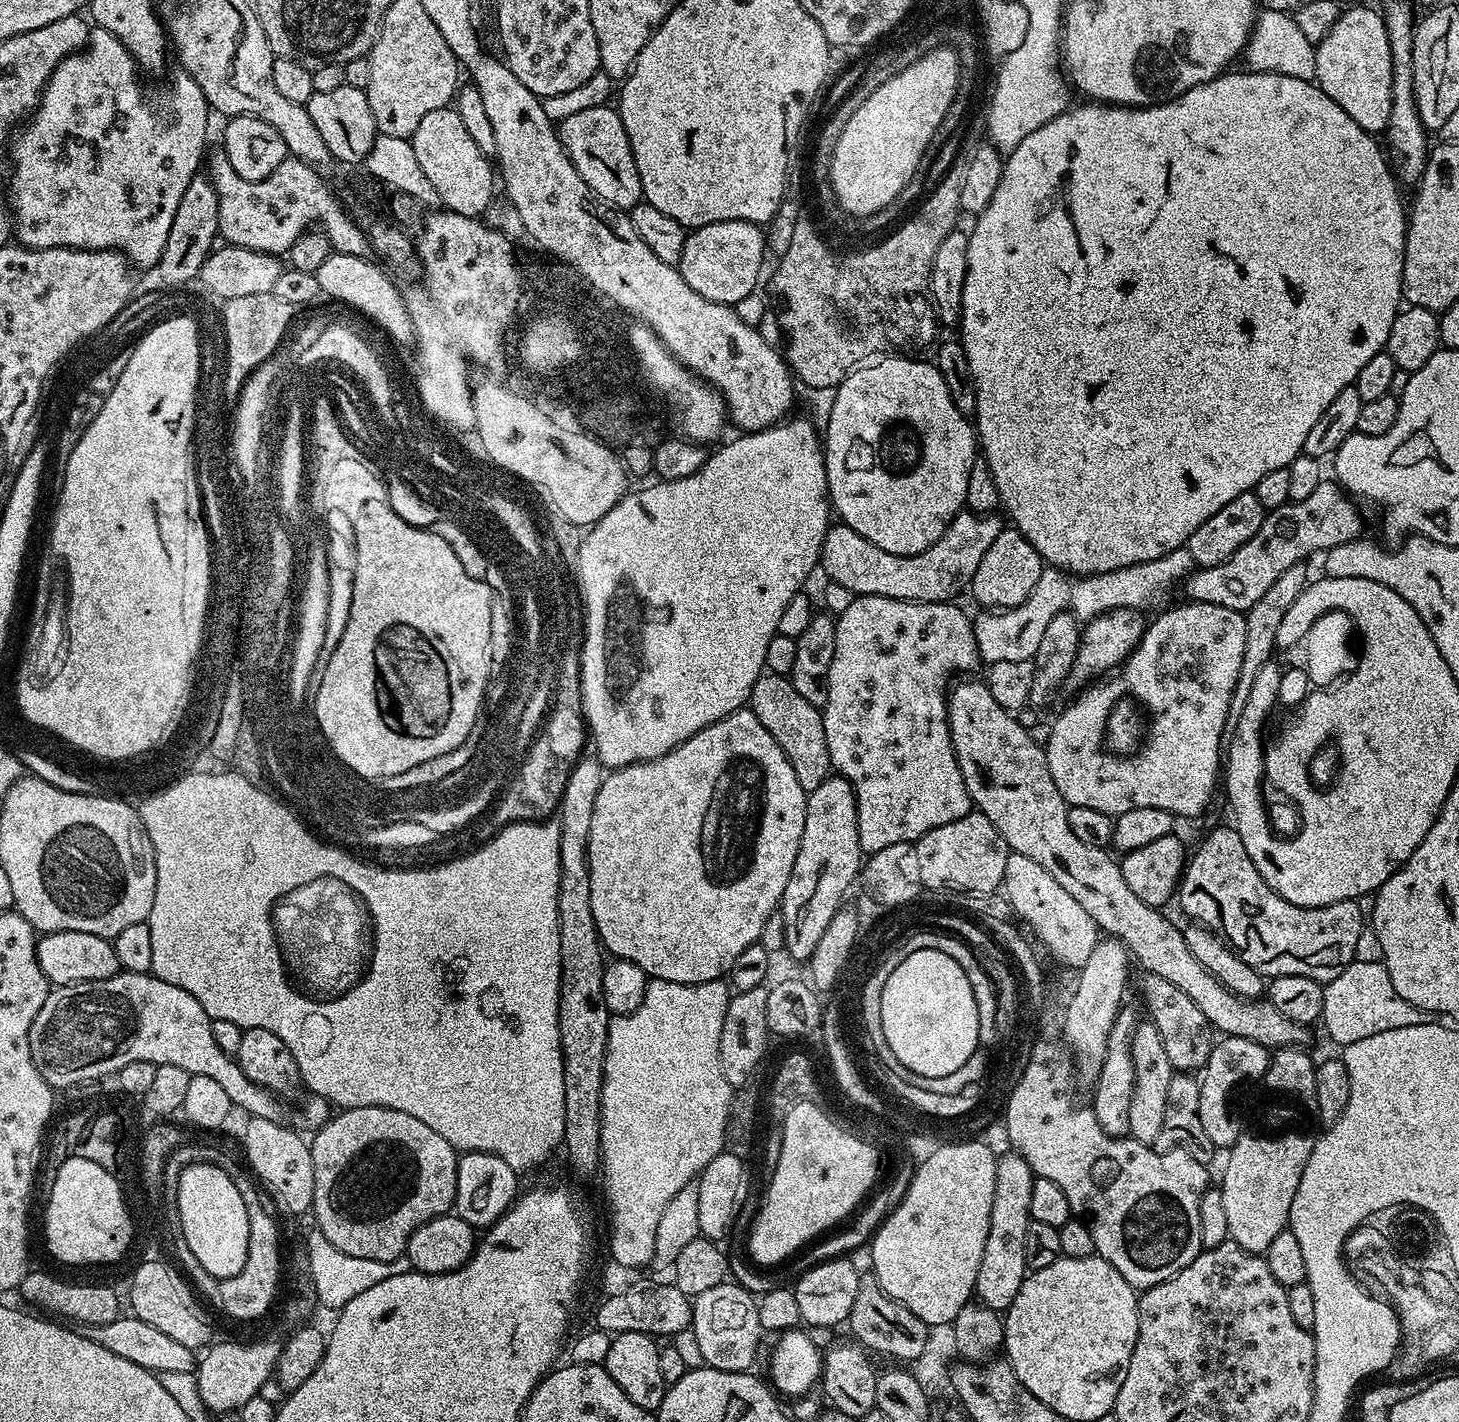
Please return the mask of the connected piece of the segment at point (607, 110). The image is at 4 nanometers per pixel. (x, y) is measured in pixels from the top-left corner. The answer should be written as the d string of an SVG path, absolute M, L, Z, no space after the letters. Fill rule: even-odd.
M603 104L594 106L594 110L570 114L570 118L559 121L558 131L570 162L574 162L574 170L578 170L582 182L586 182L600 200L621 210L630 210L641 203L644 191L638 166L630 150L626 126L622 126L622 118L615 107Z

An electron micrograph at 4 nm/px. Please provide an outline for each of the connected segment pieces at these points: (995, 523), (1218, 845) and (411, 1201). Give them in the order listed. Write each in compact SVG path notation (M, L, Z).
M962 510L946 526L942 538L922 554L899 556L874 546L862 534L850 530L843 522L836 522L828 529L820 550L819 567L824 568L827 579L838 586L846 586L856 596L881 596L895 600L908 600L911 604L946 604L957 599L960 591L967 589L974 578L974 570L994 538L998 538L1002 521L999 515L977 516Z
M1232 826L1214 829L1197 846L1196 853L1191 853L1178 885L1179 900L1188 918L1211 932L1222 933L1242 962L1265 978L1301 976L1321 982L1338 978L1357 959L1360 935L1366 932L1366 912L1357 901L1343 900L1317 908L1299 908L1286 902L1258 874Z
M362 1106L337 1111L321 1128L315 1129L313 1136L316 1137L311 1137L310 1147L314 1162L314 1198L310 1212L311 1215L316 1215L315 1227L319 1232L330 1242L334 1242L334 1246L338 1246L338 1250L343 1250L345 1254L354 1254L354 1258L374 1258L374 1262L390 1262L407 1253L410 1234L414 1234L418 1226L439 1216L447 1216L453 1211L458 1182L458 1153L450 1146L450 1142L446 1142L446 1138L442 1138L442 1134L438 1134L438 1130L430 1130L426 1122L418 1122L418 1118L402 1114L402 1110L390 1110L382 1106Z

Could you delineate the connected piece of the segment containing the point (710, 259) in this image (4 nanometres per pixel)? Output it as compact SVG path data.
M745 220L714 222L710 226L691 229L685 235L682 258L678 265L682 278L686 278L686 286L690 286L690 290L698 290L698 294L702 294L702 298L710 298L710 302L733 306L746 298L746 294L757 291L760 267L764 264L764 236L760 232L763 232L761 225Z

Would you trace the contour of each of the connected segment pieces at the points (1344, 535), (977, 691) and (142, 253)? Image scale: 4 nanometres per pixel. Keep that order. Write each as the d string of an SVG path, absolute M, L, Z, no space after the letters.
M1321 479L1320 485L1307 498L1271 509L1265 515L1262 526L1258 526L1258 534L1254 534L1250 542L1238 546L1238 550L1234 550L1234 554L1230 554L1226 562L1209 568L1196 568L1183 581L1182 588L1184 587L1184 592L1188 595L1185 597L1197 604L1213 604L1226 610L1247 613L1248 608L1254 606L1254 602L1258 602L1258 598L1262 598L1262 594L1266 594L1266 590L1270 590L1270 586L1274 586L1274 582L1278 582L1278 578L1282 578L1282 574L1286 574L1290 566L1307 561L1311 552L1316 552L1319 548L1337 548L1349 544L1351 540L1361 539L1363 532L1360 531L1364 528L1364 520L1360 517L1356 504L1357 501L1349 496L1335 479Z
M964 678L961 684L953 683L948 693L948 725L950 726L950 738L954 746L954 754L958 762L958 770L962 770L962 778L966 782L966 790L970 794L973 805L981 812L986 814L986 818L990 818L990 822L994 822L994 826L998 830L998 834L1002 834L1002 838L1008 844L1012 852L1025 855L1031 861L1038 862L1054 878L1054 881L1061 885L1090 914L1090 918L1097 924L1101 933L1107 934L1111 939L1120 941L1125 948L1128 949L1131 959L1136 960L1144 967L1145 973L1153 972L1158 974L1158 978L1166 978L1166 982L1171 982L1173 986L1178 986L1178 990L1182 990L1182 994L1190 997L1190 1002L1194 1002L1194 1006L1198 1006L1198 1010L1202 1010L1202 1014L1208 1019L1209 1025L1213 1029L1216 1028L1220 1034L1224 1036L1237 1036L1238 1038L1250 1038L1250 1042L1258 1042L1263 1048L1275 1050L1278 1048L1299 1048L1308 1046L1312 1040L1313 1029L1306 1024L1298 1022L1290 1022L1290 1018L1286 1018L1286 1014L1282 1014L1282 1010L1278 1010L1278 1006L1271 1004L1266 998L1249 998L1247 996L1239 996L1230 990L1226 990L1226 986L1222 986L1222 982L1218 982L1218 978L1214 978L1214 974L1210 974L1210 970L1206 970L1206 966L1202 966L1202 962L1198 962L1198 958L1194 958L1194 954L1190 954L1190 946L1186 946L1186 938L1183 931L1179 927L1175 928L1170 921L1163 915L1165 914L1159 908L1151 908L1146 902L1142 902L1142 898L1138 898L1138 894L1134 894L1134 890L1130 890L1130 886L1126 886L1126 878L1122 878L1122 870L1120 869L1120 860L1108 848L1099 848L1098 846L1086 846L1086 842L1081 842L1075 834L1074 830L1070 830L1070 822L1068 821L1069 805L1062 798L1062 794L1058 794L1058 786L1054 786L1054 778L1050 778L1050 770L1048 769L1048 753L1040 744L1015 720L1017 718L1011 711L1004 709L994 700L987 683L983 679L972 680L976 678Z
M93 27L89 31L88 42L83 50L73 52L53 70L50 78L44 83L40 103L27 117L23 127L10 140L12 181L8 184L9 198L7 197L7 199L10 201L14 236L23 247L81 248L82 250L111 248L113 252L120 252L123 256L128 257L137 269L139 269L138 267L148 268L148 270L155 269L156 263L162 258L162 250L166 250L166 237L170 234L170 226L174 223L174 214L178 214L178 202L182 198L182 194L186 194L186 186L190 186L193 175L201 171L202 161L206 156L204 146L208 138L208 116L210 117L208 100L202 94L198 82L194 82L194 78L190 78L183 70L177 71L177 73L172 80L172 89L168 92L168 112L159 112L144 97L144 92L140 89L139 82L136 81L136 76L138 77L136 62L126 50L126 46L122 46L122 42L118 42L118 38L114 38L114 34L110 34L110 30L97 27Z

